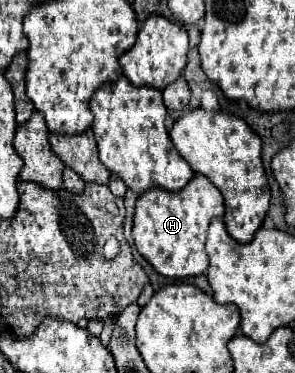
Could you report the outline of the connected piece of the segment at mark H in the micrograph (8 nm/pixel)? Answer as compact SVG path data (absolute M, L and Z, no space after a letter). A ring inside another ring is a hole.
M196 174L180 192L148 190L136 202L132 238L134 246L142 258L146 258L152 268L166 278L190 278L200 276L208 268L208 256L204 250L208 226L212 218L224 216L224 198L220 190L206 180L206 176Z

